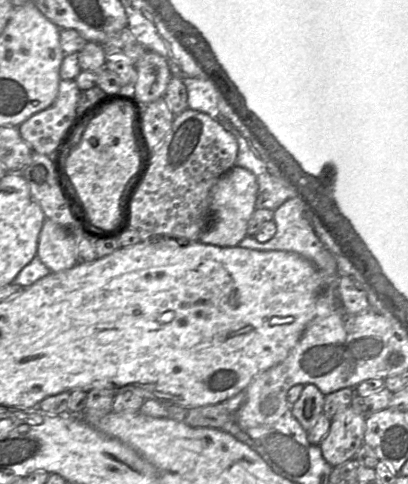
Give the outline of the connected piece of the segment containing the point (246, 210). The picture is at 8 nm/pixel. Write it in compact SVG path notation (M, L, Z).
M234 166L214 184L210 191L211 224L199 242L219 247L235 247L247 236L248 222L256 210L258 193L256 177L249 170Z

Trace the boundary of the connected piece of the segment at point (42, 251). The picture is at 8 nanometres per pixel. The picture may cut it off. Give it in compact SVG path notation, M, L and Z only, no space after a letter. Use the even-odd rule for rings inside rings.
M45 219L38 239L37 257L57 273L73 268L77 263L78 238L50 219Z

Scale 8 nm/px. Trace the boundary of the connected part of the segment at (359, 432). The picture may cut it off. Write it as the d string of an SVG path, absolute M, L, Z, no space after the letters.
M349 406L330 420L329 432L319 447L324 459L335 467L354 459L363 445L366 418Z

